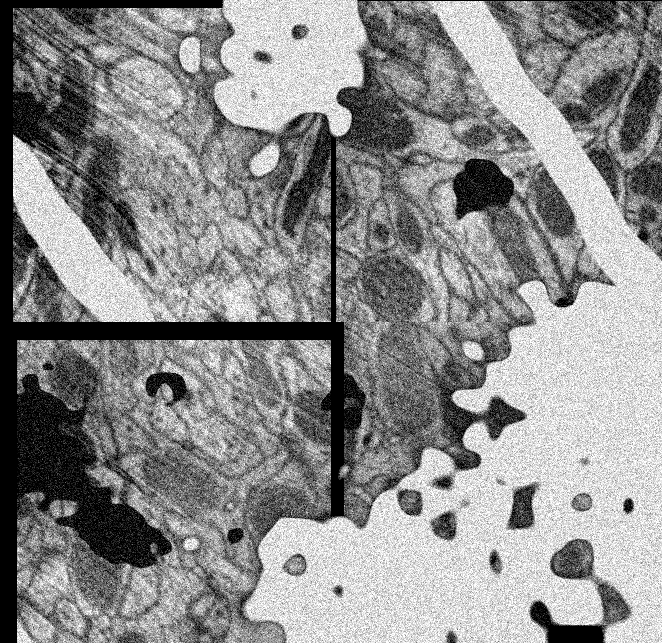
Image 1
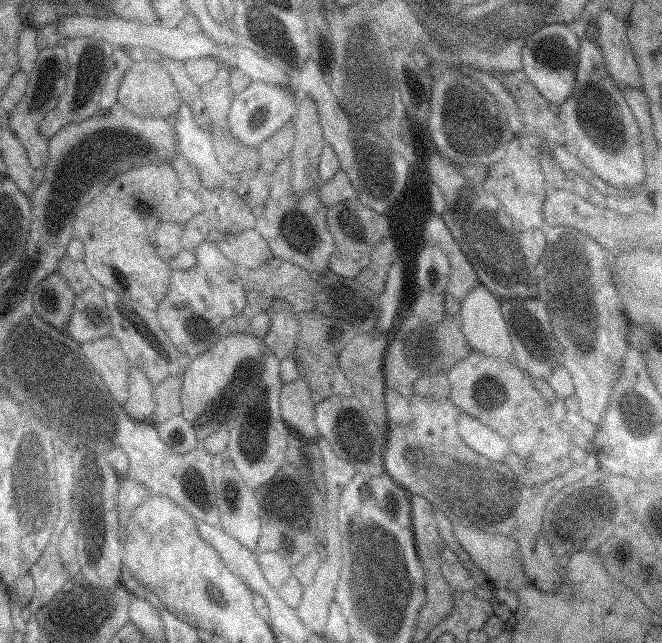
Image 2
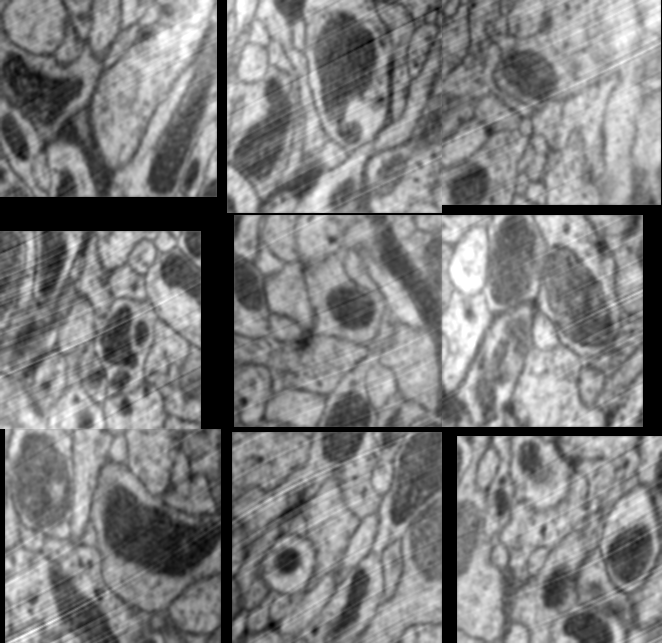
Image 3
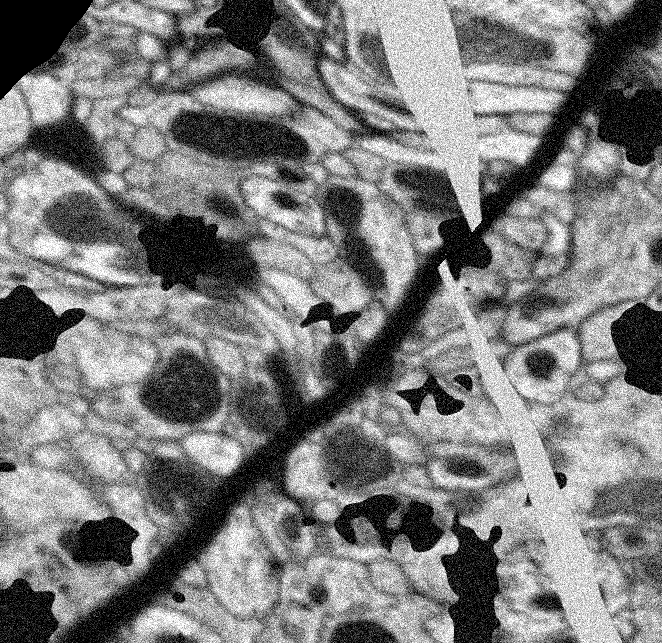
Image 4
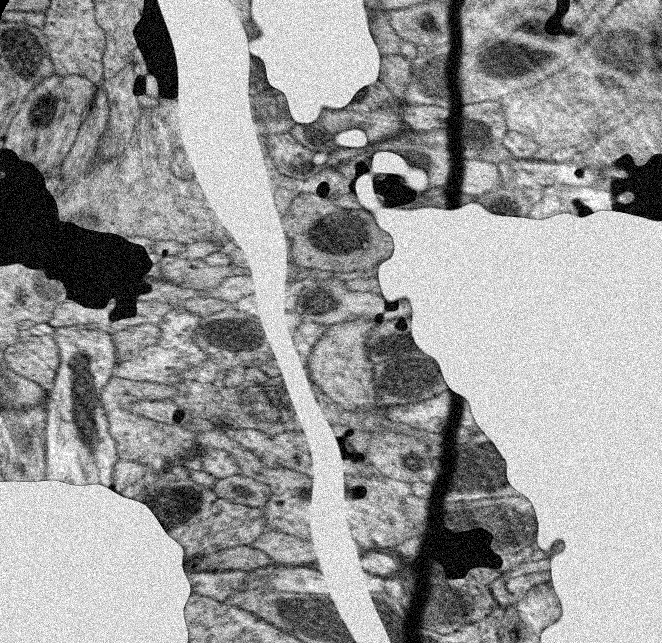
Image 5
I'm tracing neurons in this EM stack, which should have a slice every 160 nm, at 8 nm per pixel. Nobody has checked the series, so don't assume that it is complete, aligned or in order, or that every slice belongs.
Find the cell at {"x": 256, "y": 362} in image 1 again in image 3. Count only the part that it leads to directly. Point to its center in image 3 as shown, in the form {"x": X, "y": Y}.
{"x": 580, "y": 297}

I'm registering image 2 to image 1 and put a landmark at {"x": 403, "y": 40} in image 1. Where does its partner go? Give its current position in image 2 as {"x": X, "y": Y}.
{"x": 107, "y": 326}

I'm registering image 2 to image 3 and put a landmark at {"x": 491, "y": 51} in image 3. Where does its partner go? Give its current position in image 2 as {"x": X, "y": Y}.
{"x": 551, "y": 544}

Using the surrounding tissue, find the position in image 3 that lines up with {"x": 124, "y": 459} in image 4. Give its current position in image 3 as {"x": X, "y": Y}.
{"x": 545, "y": 177}

